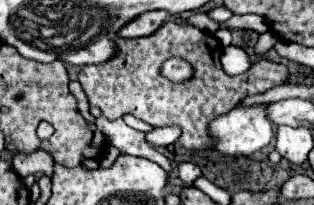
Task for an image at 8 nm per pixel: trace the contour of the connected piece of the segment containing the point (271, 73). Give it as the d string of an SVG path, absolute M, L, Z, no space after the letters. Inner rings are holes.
M165 22L155 34L145 38L115 38L119 52L111 60L103 64L83 66L79 72L79 82L89 98L91 106L97 106L105 118L115 120L125 114L133 114L135 118L151 124L151 126L181 126L183 134L179 144L187 150L205 150L209 148L207 126L211 120L229 112L237 106L245 96L267 92L273 86L285 84L289 72L283 64L275 64L269 60L257 60L245 74L229 76L221 68L221 48L217 46L217 38L209 32L203 32L187 22ZM167 58L183 58L193 64L195 74L189 82L171 84L159 74L163 60Z

